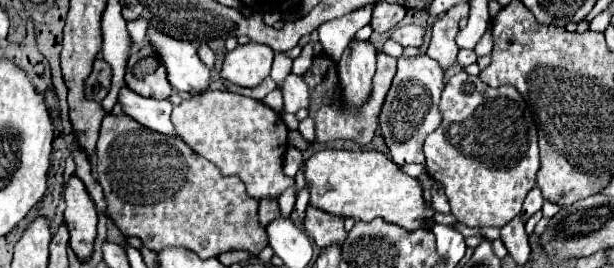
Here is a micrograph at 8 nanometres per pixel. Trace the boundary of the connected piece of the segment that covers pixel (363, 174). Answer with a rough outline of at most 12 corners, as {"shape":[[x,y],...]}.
{"shape":[[378,151],[306,161],[310,205],[414,231],[434,213]]}

